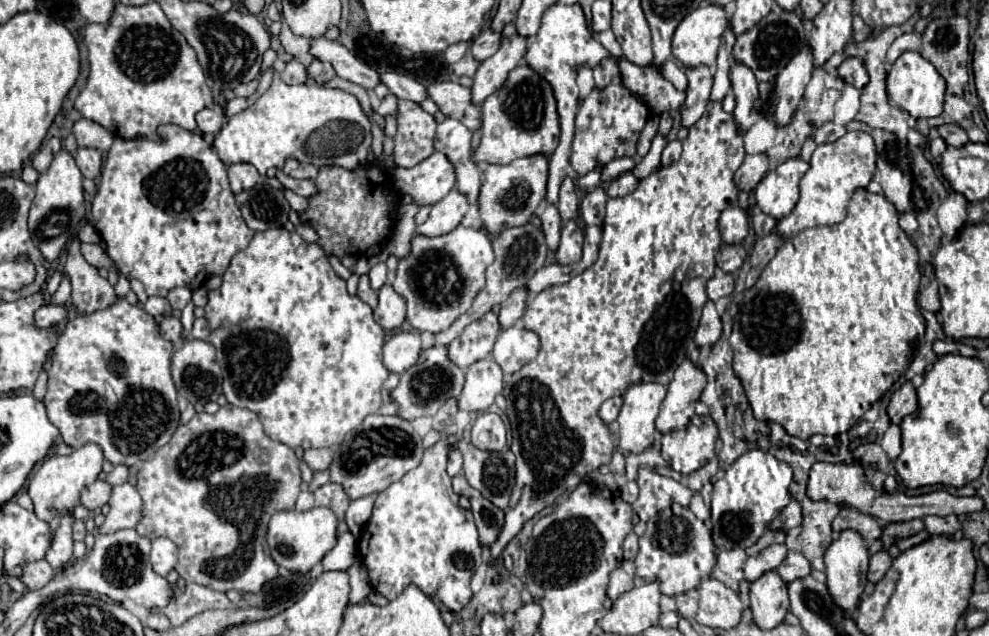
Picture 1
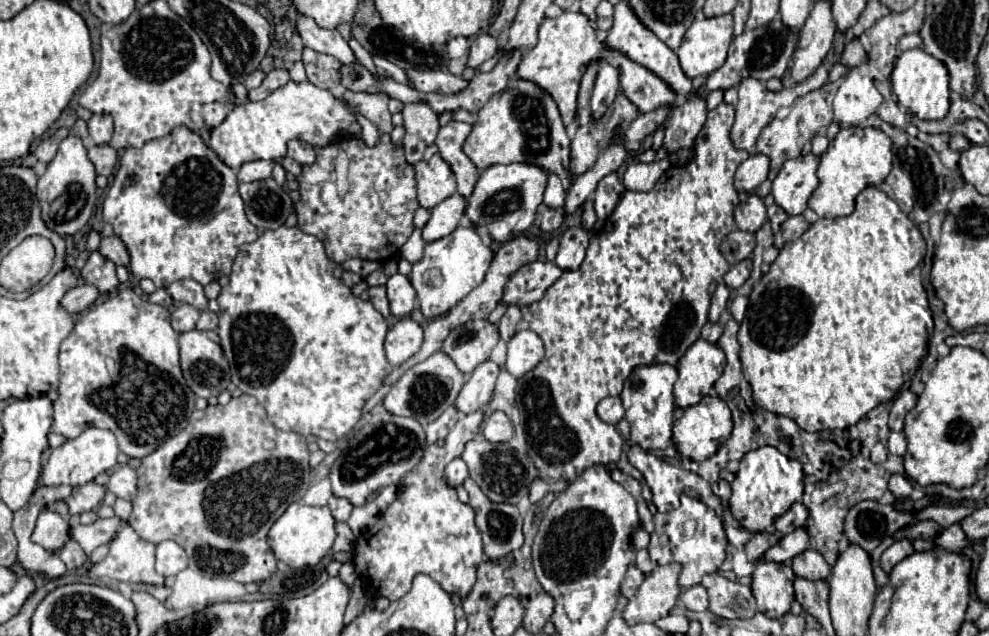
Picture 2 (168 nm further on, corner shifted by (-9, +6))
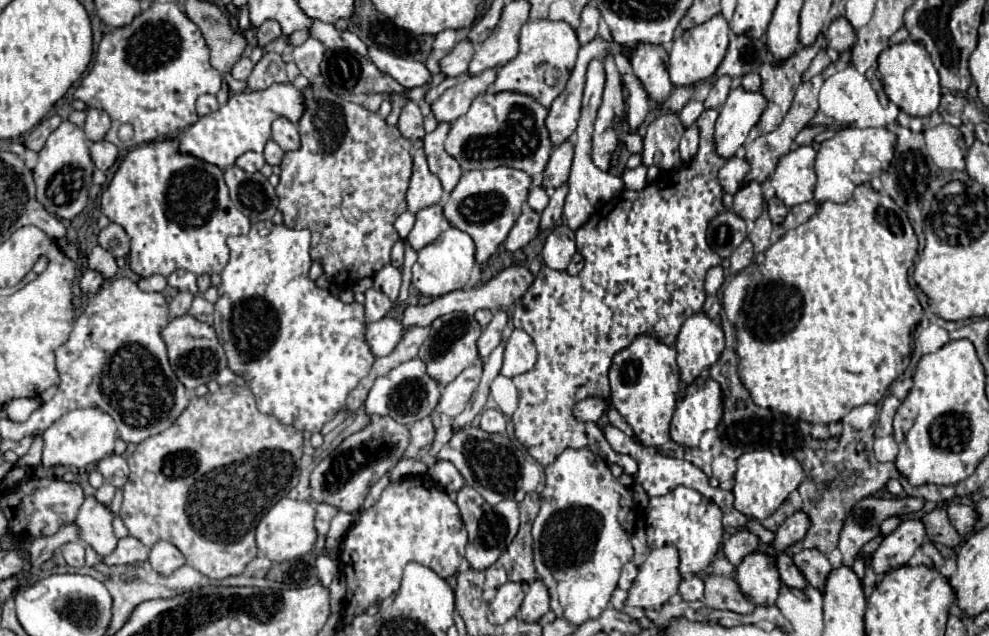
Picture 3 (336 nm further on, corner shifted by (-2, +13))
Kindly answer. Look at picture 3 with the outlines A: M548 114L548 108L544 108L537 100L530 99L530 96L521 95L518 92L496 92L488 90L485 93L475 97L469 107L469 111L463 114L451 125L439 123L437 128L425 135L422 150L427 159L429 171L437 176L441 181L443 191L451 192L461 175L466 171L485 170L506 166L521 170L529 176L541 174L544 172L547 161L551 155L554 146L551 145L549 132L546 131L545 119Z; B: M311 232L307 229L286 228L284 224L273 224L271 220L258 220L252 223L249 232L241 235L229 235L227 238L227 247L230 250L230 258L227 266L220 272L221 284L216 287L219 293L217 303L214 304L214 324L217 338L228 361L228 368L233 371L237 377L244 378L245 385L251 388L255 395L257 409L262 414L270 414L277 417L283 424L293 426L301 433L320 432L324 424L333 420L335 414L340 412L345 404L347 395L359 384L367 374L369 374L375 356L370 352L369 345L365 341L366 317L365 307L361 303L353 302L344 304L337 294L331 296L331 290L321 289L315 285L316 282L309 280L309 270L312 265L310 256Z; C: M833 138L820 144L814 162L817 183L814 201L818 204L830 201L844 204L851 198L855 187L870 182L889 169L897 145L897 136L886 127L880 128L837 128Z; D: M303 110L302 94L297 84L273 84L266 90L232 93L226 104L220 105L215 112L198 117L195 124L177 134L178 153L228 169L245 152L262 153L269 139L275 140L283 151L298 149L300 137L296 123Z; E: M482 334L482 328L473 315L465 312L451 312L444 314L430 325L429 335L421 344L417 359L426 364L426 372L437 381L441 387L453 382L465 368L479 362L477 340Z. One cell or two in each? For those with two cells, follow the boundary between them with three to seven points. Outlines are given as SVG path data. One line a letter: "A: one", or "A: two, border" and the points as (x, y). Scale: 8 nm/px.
A: two, border (450, 125), (443, 146), (465, 171)
B: one
C: one
D: two, border (295, 123), (279, 115), (271, 123), (272, 138)
E: one

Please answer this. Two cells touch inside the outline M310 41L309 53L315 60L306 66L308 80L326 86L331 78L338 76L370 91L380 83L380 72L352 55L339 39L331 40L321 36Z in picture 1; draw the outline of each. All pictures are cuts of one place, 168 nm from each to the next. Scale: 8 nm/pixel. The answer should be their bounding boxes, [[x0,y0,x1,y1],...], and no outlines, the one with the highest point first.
[[309,36,380,91],[306,59,336,86]]

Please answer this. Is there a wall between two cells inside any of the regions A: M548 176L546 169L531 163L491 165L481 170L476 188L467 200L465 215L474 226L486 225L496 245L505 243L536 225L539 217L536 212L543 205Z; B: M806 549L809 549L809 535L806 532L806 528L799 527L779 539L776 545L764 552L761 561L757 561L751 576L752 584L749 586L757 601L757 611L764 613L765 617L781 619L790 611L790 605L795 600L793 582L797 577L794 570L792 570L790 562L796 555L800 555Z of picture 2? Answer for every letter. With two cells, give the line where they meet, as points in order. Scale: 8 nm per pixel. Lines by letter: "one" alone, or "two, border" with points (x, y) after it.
A: one
B: two, border (761, 560), (775, 562), (789, 563)

